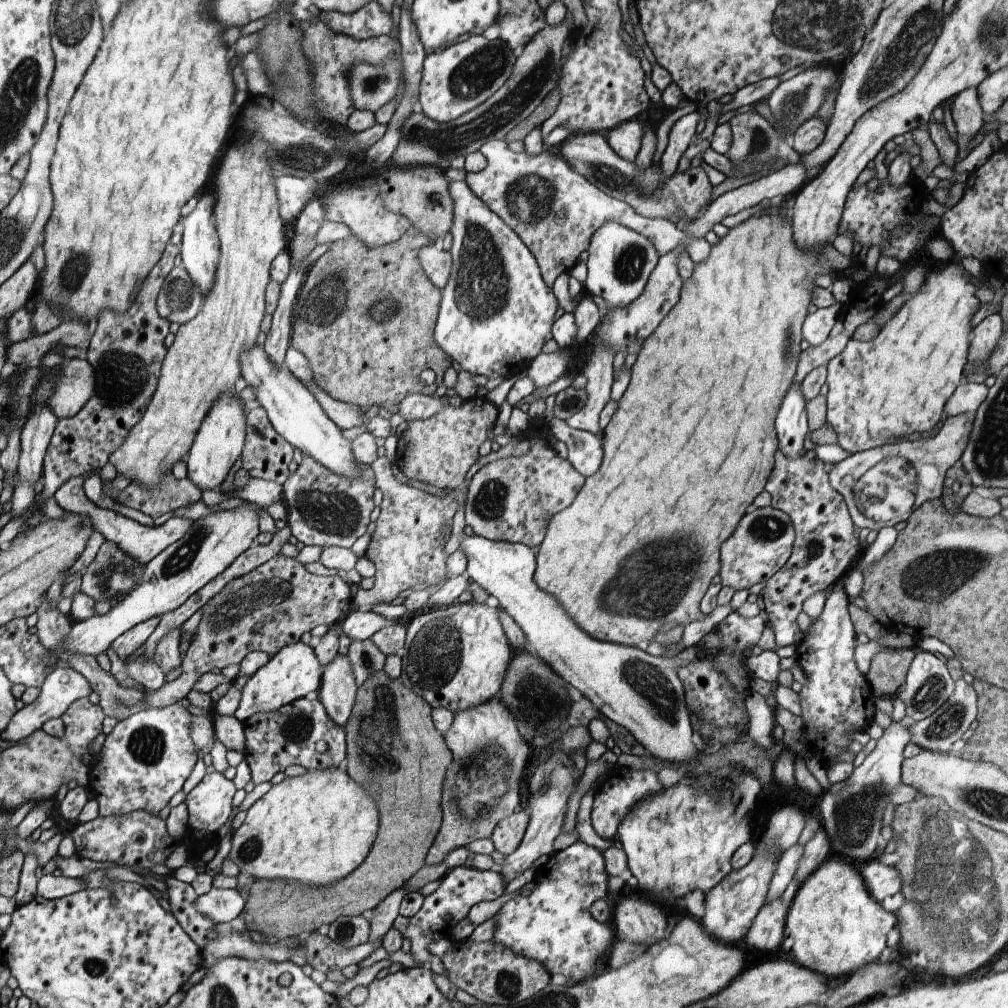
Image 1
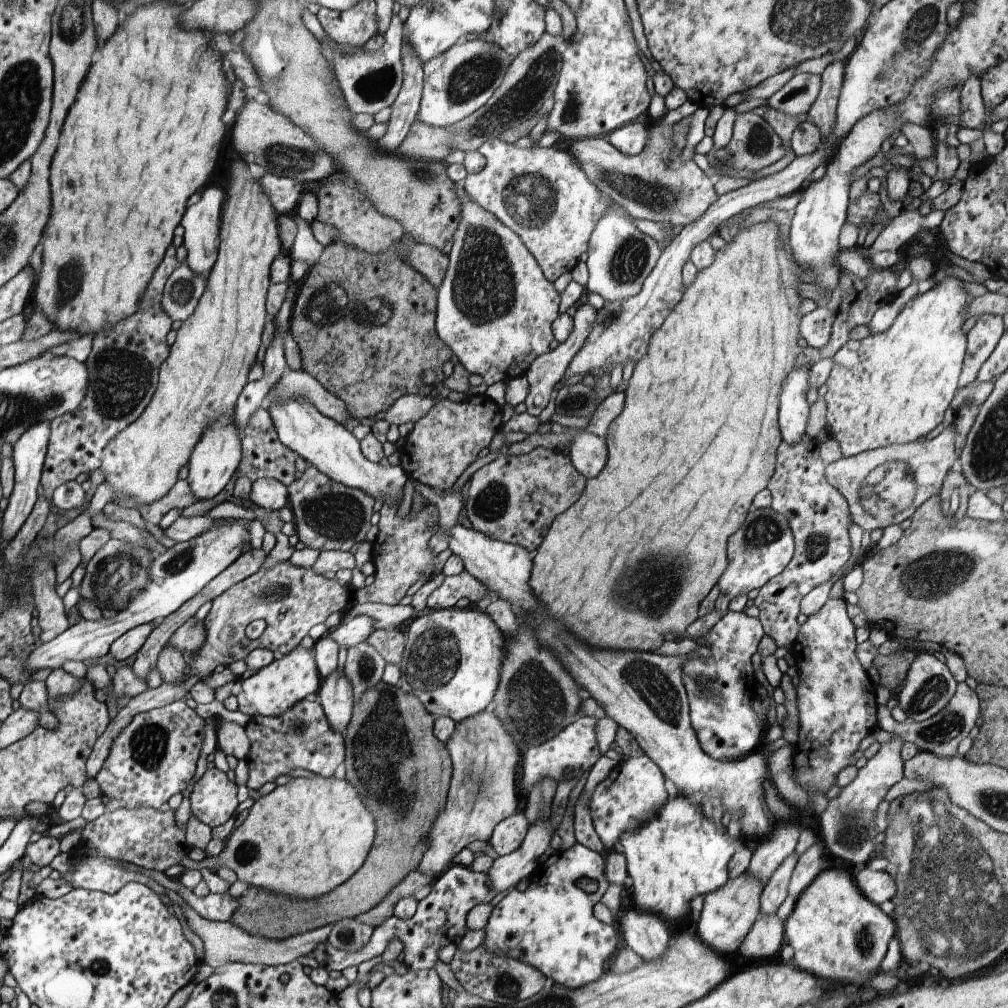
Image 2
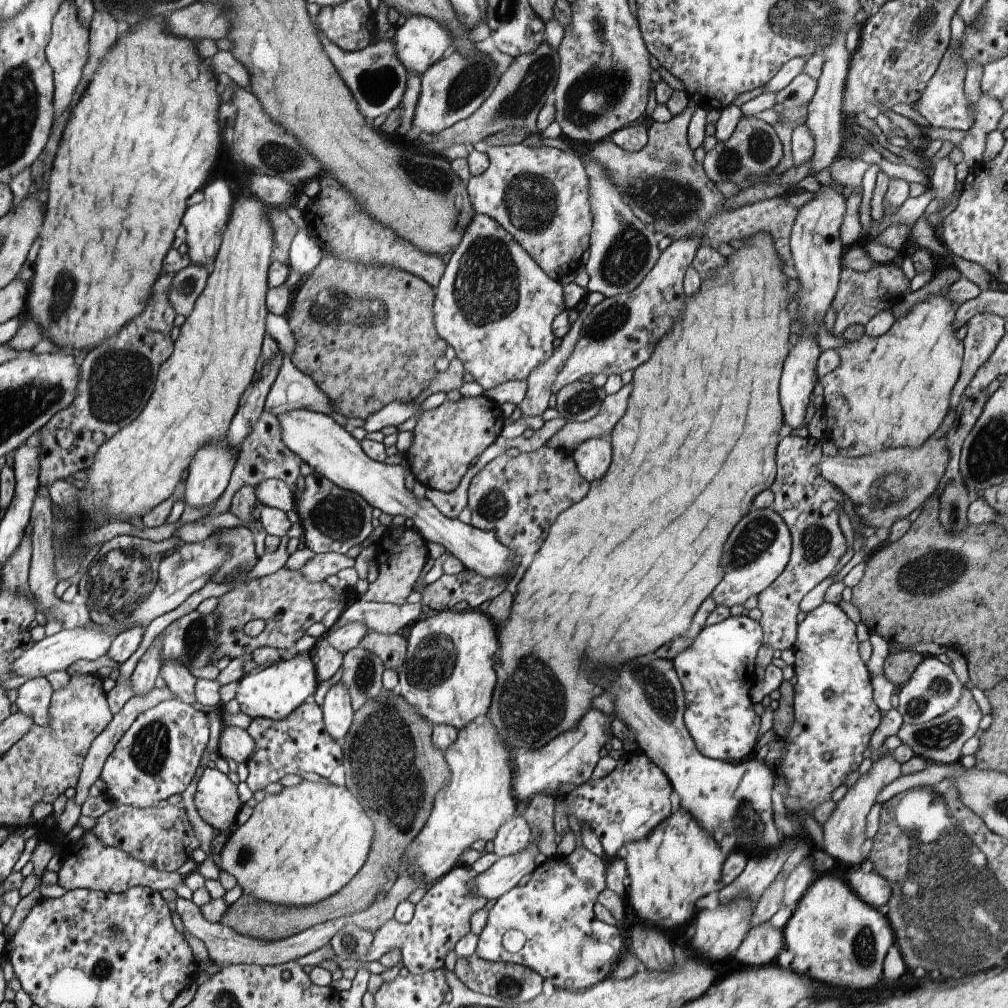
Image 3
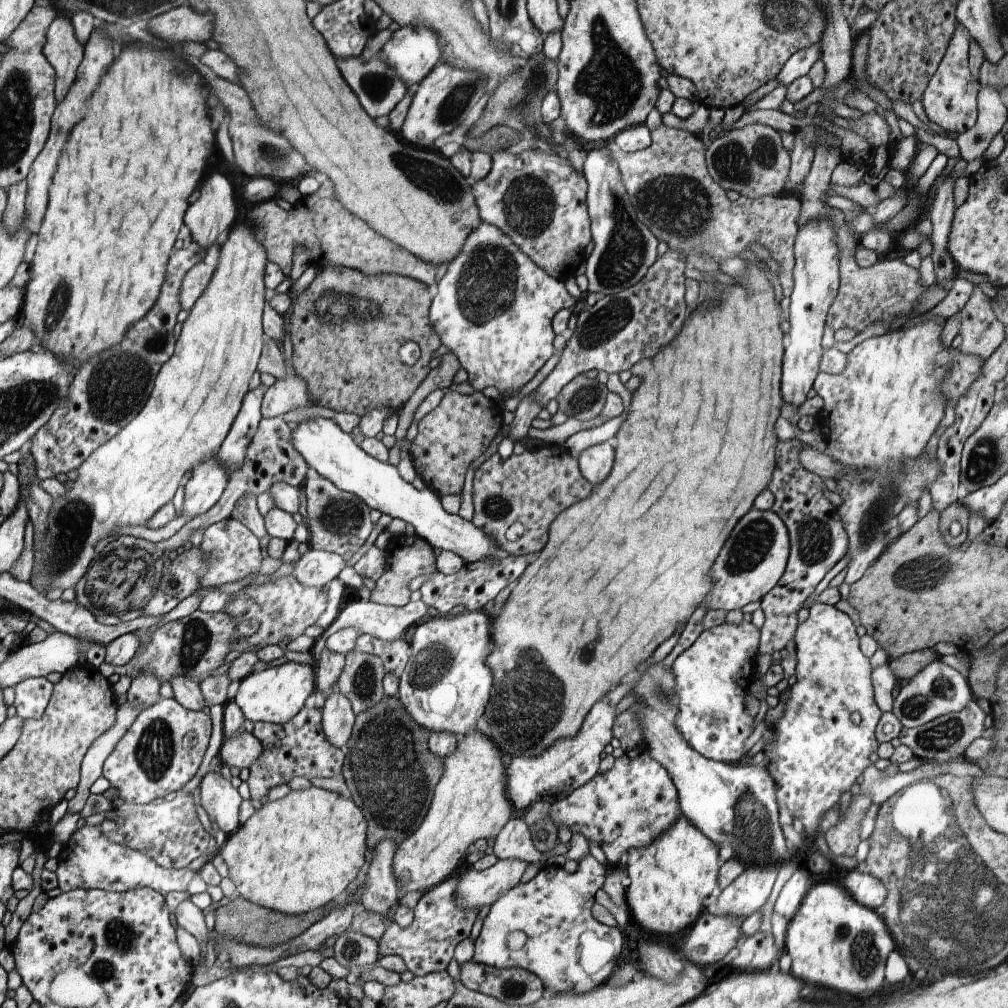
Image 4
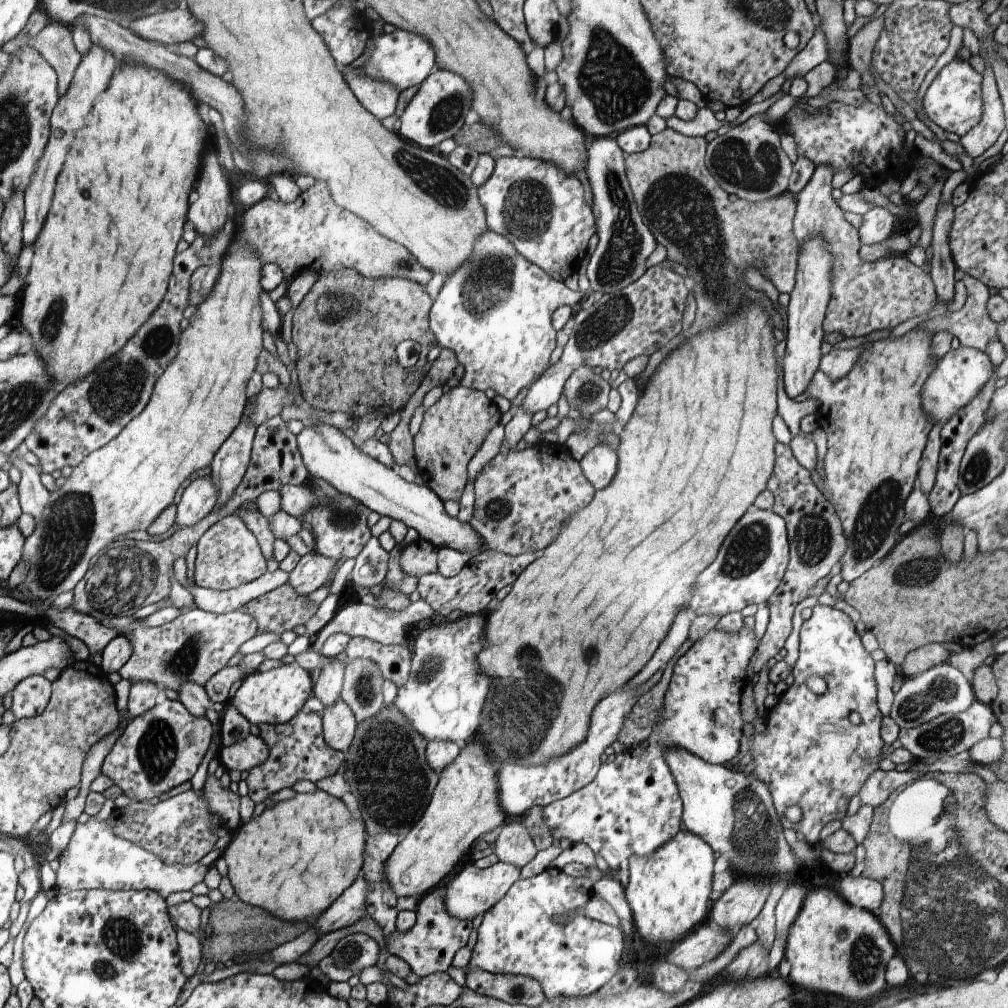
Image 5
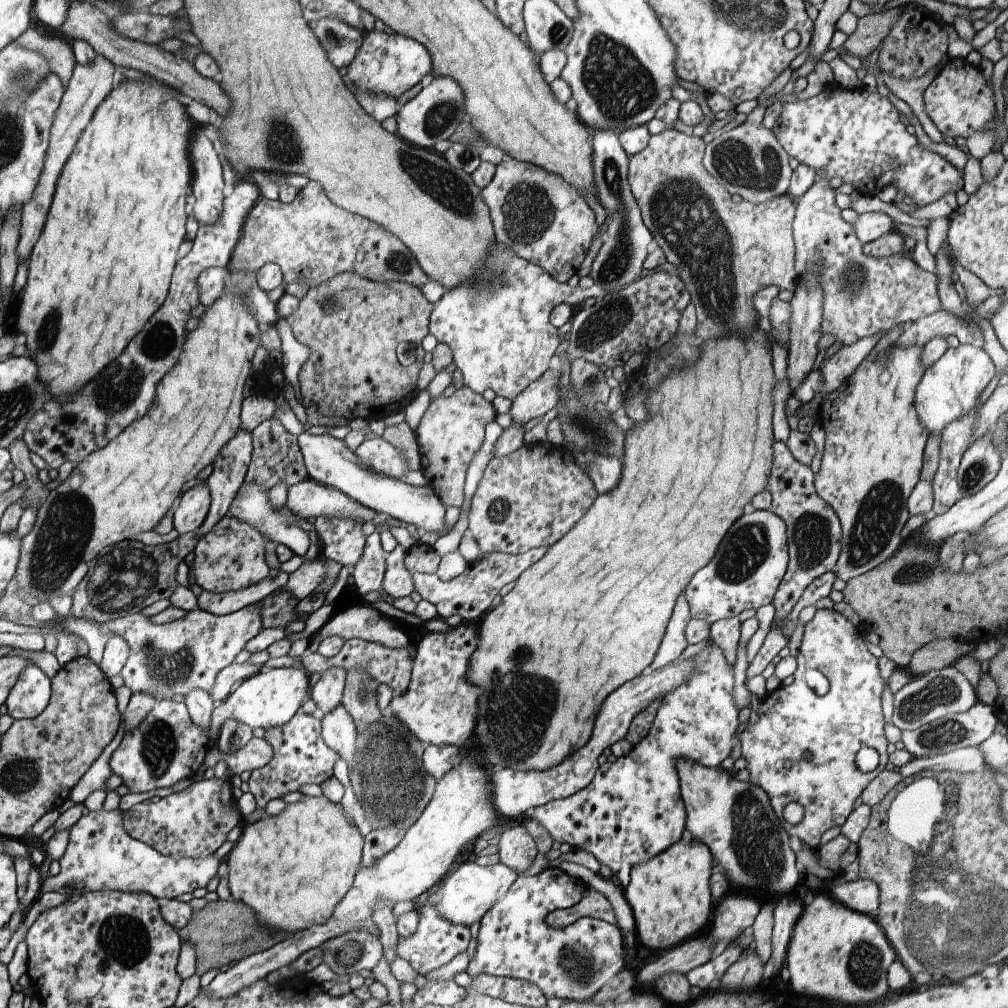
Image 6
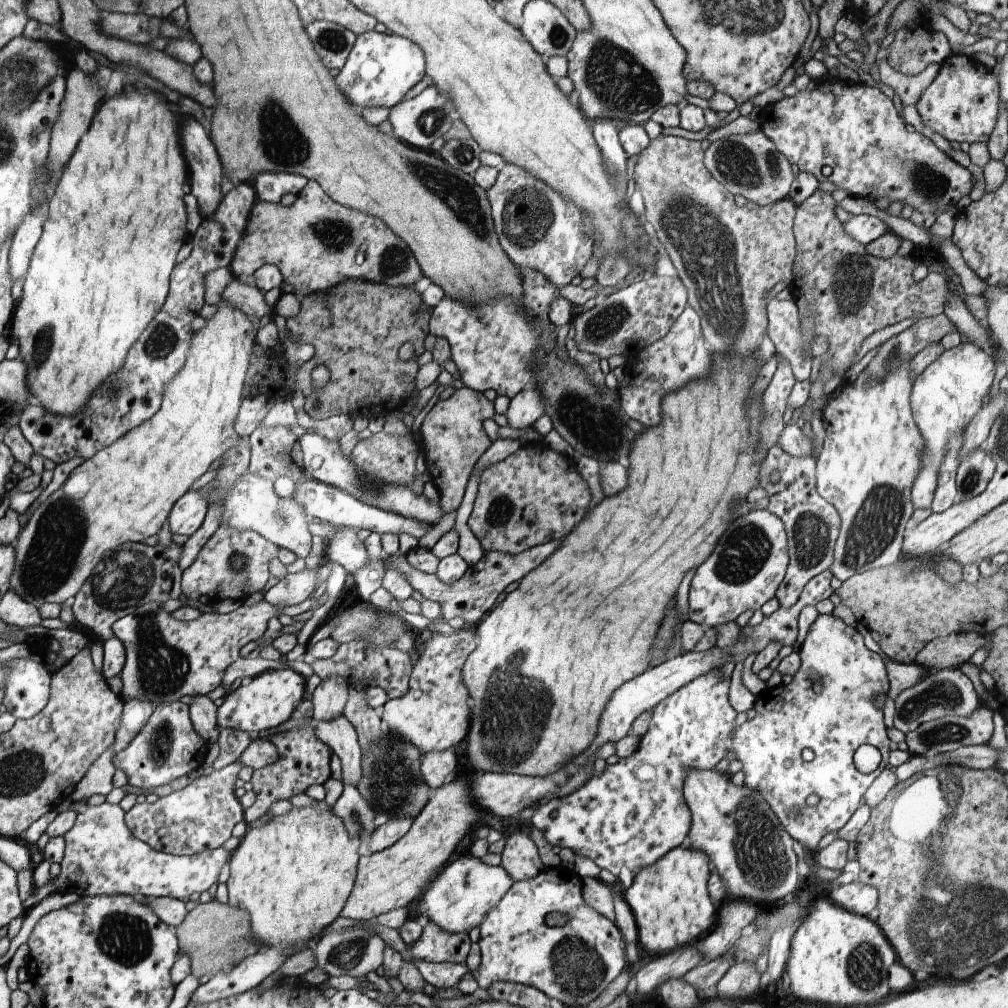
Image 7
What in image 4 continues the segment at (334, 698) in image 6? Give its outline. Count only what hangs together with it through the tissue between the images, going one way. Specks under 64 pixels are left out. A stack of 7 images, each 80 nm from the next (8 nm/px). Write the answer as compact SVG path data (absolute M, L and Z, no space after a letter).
M328 648L320 652L320 660L316 669L316 691L322 692L325 698L330 698L338 687L338 678L344 670L345 654L330 652Z

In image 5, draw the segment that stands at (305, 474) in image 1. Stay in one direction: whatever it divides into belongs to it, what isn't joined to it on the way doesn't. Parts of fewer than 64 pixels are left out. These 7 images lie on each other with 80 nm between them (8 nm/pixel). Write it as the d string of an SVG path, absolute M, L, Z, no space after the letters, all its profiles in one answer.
M310 477L308 483L312 483L314 486L314 492L322 498L320 506L310 511L312 514L312 520L310 520L310 526L312 526L312 533L316 542L315 551L317 553L328 556L336 561L341 558L356 559L359 556L360 550L363 549L367 538L371 537L371 528L368 527L368 516L370 511L366 509L358 500L354 500L347 495L336 493L332 500L328 500L326 495L332 494L335 490L331 486L324 484L322 481L315 480Z

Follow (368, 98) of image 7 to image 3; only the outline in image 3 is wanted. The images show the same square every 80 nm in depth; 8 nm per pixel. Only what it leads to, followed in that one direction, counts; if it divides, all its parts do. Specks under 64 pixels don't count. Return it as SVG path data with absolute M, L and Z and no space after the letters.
M412 15L398 28L395 47L408 74L416 71L422 76L428 67L448 52L447 48L454 40L453 32L440 21L424 15Z

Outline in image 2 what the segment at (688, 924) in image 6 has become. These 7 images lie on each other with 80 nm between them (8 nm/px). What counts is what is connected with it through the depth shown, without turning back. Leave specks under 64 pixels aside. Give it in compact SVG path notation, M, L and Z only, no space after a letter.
M678 794L675 798L668 799L639 830L620 835L619 842L627 860L628 879L634 887L633 896L637 908L642 911L650 910L660 918L668 916L670 921L686 914L689 902L695 896L707 895L724 886L729 879L728 863L736 849L743 844L742 837L731 838L728 835L726 825L723 819L705 813L692 798Z

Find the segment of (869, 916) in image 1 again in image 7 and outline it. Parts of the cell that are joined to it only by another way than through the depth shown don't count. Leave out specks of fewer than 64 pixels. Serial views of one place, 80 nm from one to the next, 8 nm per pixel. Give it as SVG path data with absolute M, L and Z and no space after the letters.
M819 894L814 895L801 919L792 937L786 967L791 991L796 998L840 1006L874 1006L890 994L888 968L898 960L897 952L875 921L838 906L828 895Z

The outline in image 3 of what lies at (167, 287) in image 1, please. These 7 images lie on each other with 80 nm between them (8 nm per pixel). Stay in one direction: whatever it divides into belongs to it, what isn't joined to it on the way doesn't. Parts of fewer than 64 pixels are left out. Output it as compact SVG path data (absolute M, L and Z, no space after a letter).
M188 265L174 275L168 300L176 314L187 317L192 312L196 299L207 285L208 277L208 271L196 265Z

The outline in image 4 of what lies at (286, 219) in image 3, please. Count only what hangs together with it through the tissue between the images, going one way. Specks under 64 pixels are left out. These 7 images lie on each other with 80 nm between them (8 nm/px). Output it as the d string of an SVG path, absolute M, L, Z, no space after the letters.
M326 180L318 192L302 195L292 210L286 210L277 199L268 199L254 205L247 217L256 228L256 238L268 251L268 260L279 264L285 276L291 274L294 247L307 246L313 254L312 265L316 268L335 264L359 269L367 275L394 273L404 275L427 285L434 285L437 266L420 260L405 248L379 235L367 222L352 213L334 196L334 186Z

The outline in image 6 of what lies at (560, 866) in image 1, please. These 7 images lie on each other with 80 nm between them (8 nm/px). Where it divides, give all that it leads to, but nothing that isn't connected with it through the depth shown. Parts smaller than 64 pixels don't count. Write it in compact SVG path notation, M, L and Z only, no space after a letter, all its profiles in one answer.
M547 867L537 876L520 875L512 884L508 893L492 906L480 920L480 933L477 937L476 954L469 962L467 973L476 976L524 980L536 984L549 998L562 998L566 1001L584 1002L594 998L596 993L625 967L624 940L619 927L604 920L584 917L562 930L556 930L546 924L546 916L556 909L566 909L580 902L587 885L579 878L572 877L559 867Z

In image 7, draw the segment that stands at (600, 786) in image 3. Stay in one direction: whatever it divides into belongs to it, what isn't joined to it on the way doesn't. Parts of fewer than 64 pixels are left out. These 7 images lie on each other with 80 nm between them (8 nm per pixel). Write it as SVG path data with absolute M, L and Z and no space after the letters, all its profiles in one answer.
M720 668L712 669L710 672L704 673L702 676L696 677L692 682L685 684L680 690L673 692L668 698L661 700L654 708L653 715L650 719L650 724L646 734L639 740L638 748L634 754L630 754L626 758L621 758L615 764L606 765L603 772L595 774L585 785L582 785L578 790L566 795L565 797L554 797L544 804L538 805L531 814L527 825L539 828L544 836L553 846L560 846L560 848L571 848L574 854L581 854L594 860L594 862L605 868L608 872L612 872L614 876L618 877L622 866L627 866L634 874L636 874L642 867L655 863L661 856L670 852L673 848L680 846L682 841L689 834L691 825L691 812L688 808L687 802L683 795L683 782L685 779L685 772L688 769L714 769L716 764L726 757L731 745L732 738L730 737L732 728L734 728L734 719L738 714L729 701L729 688L731 679L724 679L721 675Z

